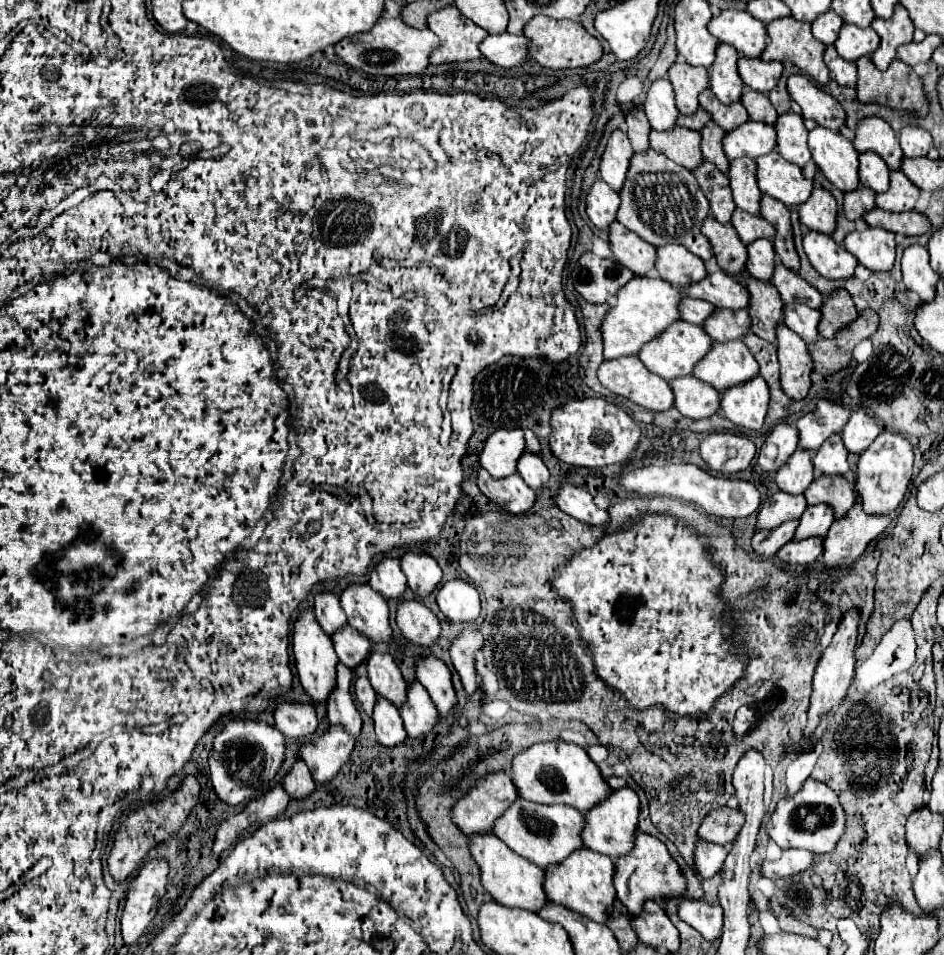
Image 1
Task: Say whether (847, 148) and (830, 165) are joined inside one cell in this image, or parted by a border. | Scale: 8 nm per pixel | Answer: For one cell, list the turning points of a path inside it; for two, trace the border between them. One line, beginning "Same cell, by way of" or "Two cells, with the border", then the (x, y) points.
Same cell, by way of (842, 162)

